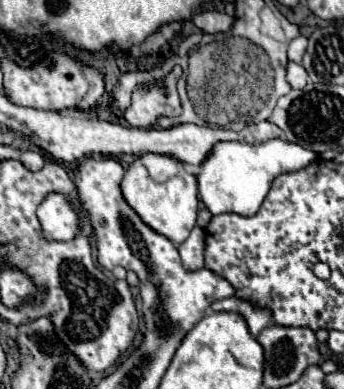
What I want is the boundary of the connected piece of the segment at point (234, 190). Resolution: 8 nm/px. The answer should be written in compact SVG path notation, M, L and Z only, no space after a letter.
M271 139L261 145L249 145L249 143L217 143L211 155L203 161L201 171L197 175L199 183L199 195L207 209L213 215L221 213L237 213L243 217L251 217L259 211L263 199L267 197L267 191L273 183L273 179L281 173L299 171L313 163L317 155L309 149L303 149L301 145L293 145L283 139Z

